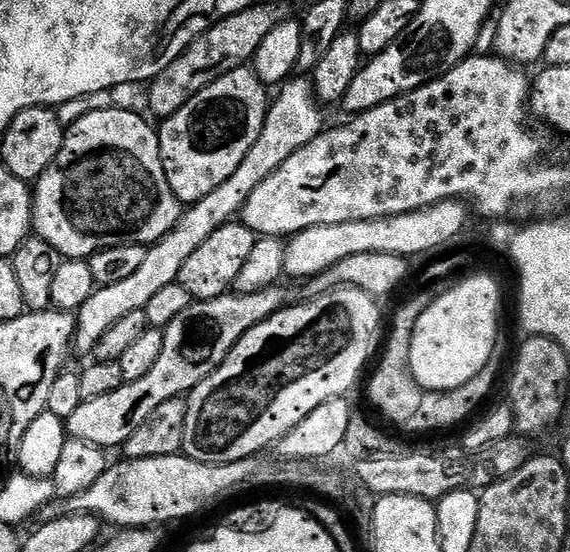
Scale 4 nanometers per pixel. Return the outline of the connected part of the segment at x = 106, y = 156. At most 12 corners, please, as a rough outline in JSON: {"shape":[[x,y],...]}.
{"shape":[[79,117],[31,191],[58,256],[152,245],[180,221],[157,132]]}

